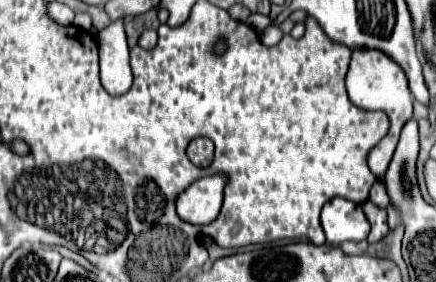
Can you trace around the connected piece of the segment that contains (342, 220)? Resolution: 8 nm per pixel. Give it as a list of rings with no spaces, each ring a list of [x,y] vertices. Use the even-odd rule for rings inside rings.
[[[329,202],[323,206],[321,224],[327,242],[333,246],[345,241],[366,240],[371,228],[361,206],[353,206],[351,202]]]

